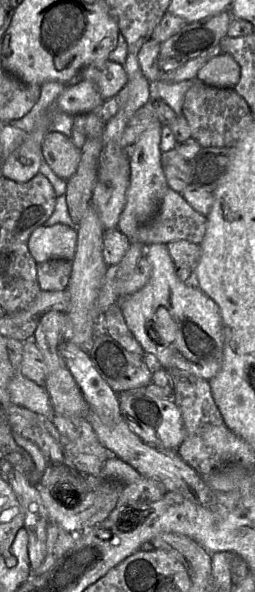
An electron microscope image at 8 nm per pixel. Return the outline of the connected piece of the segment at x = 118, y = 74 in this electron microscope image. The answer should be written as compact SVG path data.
M108 59L85 66L78 77L92 82L104 101L117 96L128 83L124 65Z

